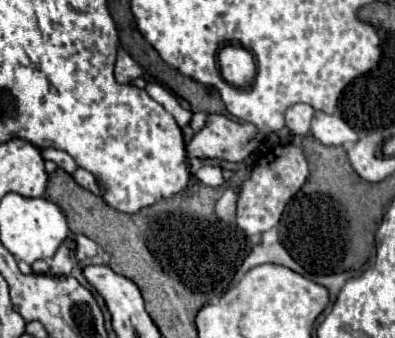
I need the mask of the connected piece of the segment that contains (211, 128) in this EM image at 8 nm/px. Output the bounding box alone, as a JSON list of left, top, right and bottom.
[186,114,260,162]

